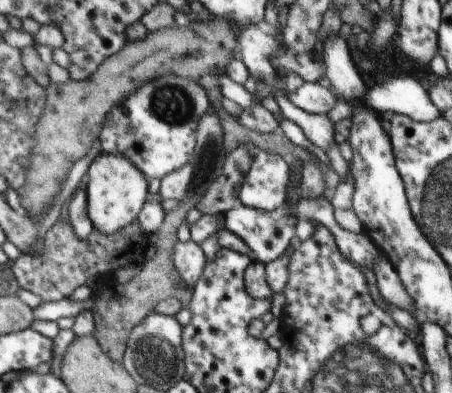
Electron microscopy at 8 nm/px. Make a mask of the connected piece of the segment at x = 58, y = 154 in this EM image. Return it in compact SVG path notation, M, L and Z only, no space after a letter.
M213 18L211 23L195 23L194 28L176 26L148 32L147 37L129 44L109 56L89 80L65 81L65 84L50 83L47 98L33 134L31 164L25 168L25 183L20 191L24 213L33 219L39 230L41 221L56 202L62 187L69 176L69 170L75 162L87 155L95 141L99 140L106 115L130 95L139 86L155 80L165 74L177 74L198 82L207 92L210 106L221 118L224 143L227 153L237 146L251 140L251 131L227 113L221 105L223 98L219 76L224 74L225 66L238 57L237 34L239 26L226 18Z

